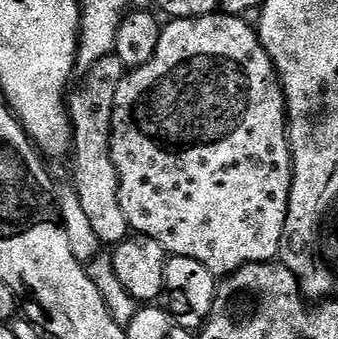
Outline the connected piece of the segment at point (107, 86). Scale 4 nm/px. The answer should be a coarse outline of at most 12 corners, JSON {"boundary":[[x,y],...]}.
{"boundary":[[115,54],[69,95],[75,196],[104,245],[132,234],[111,122],[125,68]]}

